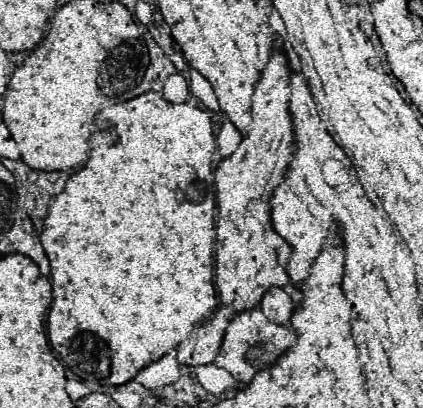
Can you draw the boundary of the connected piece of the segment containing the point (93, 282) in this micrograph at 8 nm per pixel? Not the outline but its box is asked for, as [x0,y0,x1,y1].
[40,91,217,385]

